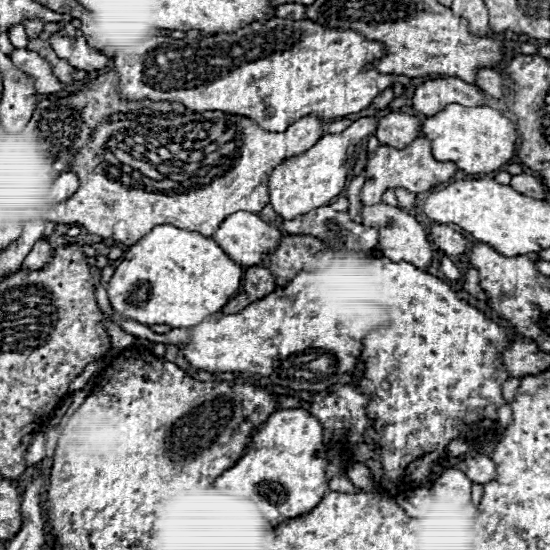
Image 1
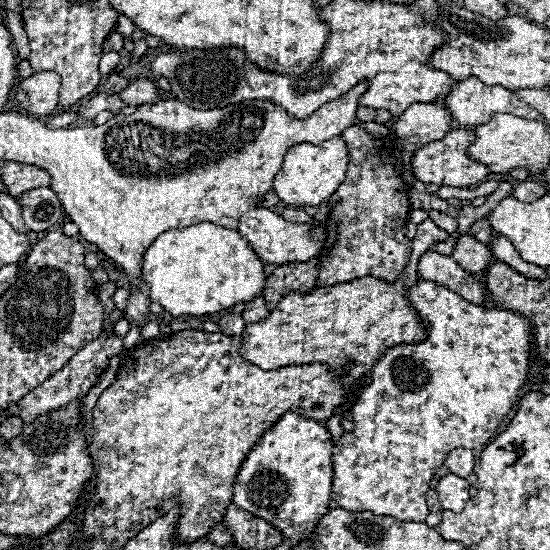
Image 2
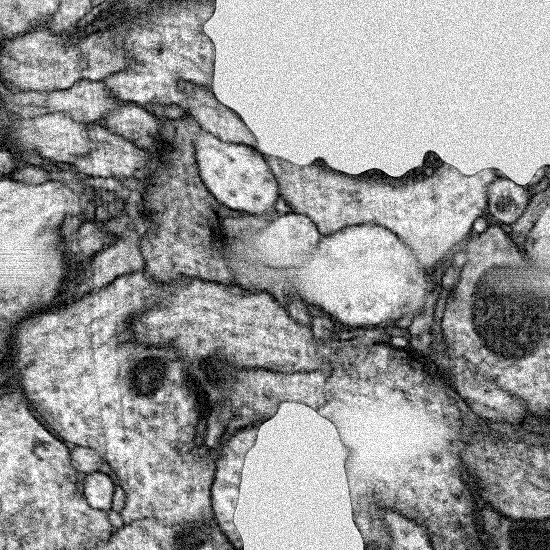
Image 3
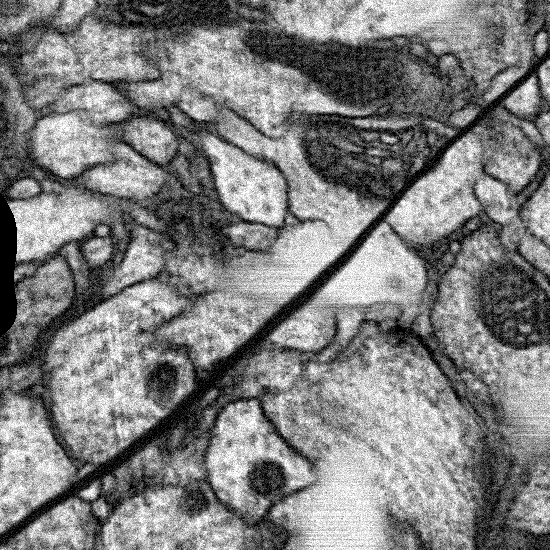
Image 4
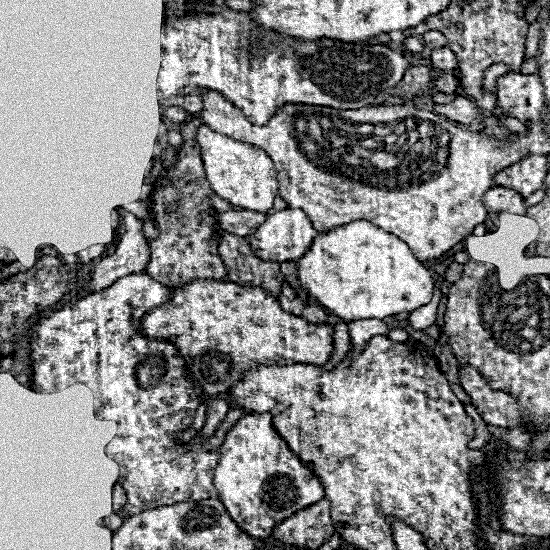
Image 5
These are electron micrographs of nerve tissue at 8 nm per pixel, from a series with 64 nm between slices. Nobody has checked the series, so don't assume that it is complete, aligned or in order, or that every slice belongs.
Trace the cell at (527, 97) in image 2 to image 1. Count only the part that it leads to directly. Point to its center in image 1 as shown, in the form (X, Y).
(489, 81)

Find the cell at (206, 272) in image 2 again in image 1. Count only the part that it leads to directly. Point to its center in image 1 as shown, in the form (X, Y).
(173, 277)

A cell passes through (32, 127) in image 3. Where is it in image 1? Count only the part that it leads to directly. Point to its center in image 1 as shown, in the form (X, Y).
(478, 140)

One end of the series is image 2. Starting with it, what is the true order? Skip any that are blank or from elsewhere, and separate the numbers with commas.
2, 3, 5, 4, 1

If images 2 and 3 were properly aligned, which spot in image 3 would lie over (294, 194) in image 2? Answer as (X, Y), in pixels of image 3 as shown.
(255, 199)

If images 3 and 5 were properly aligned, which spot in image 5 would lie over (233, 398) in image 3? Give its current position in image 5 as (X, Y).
(229, 391)

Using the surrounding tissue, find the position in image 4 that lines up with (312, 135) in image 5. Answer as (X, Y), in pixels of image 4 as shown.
(319, 144)

